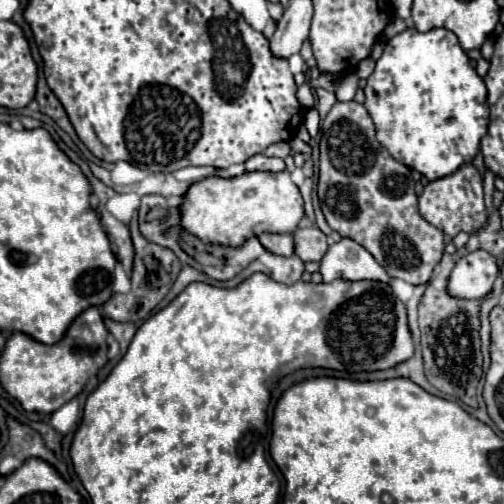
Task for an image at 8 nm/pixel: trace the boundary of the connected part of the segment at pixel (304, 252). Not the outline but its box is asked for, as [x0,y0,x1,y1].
[294,228,328,262]

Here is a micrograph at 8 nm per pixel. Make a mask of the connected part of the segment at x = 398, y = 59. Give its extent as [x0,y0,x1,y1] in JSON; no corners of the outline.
[364,28,490,180]

